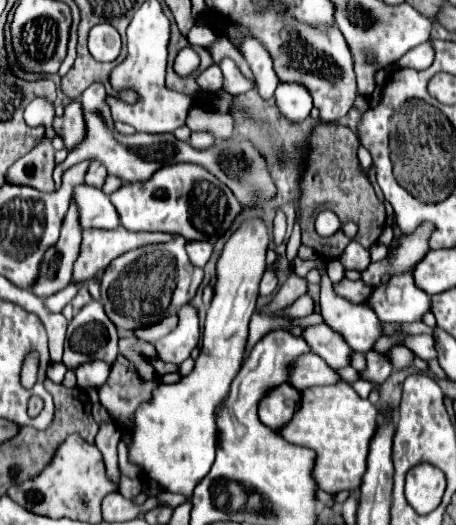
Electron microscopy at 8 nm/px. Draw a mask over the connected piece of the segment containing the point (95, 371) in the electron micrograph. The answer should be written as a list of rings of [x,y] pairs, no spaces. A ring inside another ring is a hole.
[[[92,360],[92,362],[86,362],[76,368],[78,386],[84,390],[100,388],[106,382],[108,374],[110,374],[110,364],[102,362],[102,360]]]

